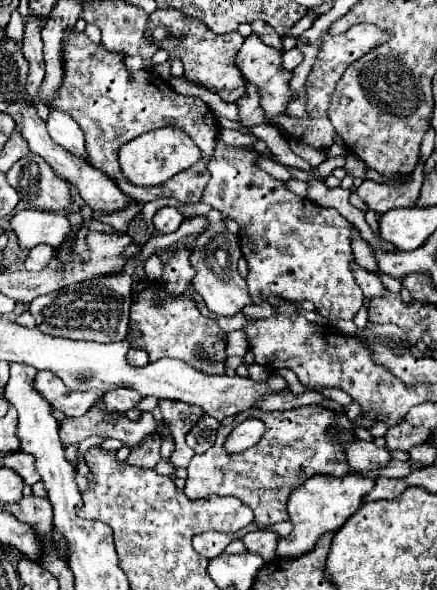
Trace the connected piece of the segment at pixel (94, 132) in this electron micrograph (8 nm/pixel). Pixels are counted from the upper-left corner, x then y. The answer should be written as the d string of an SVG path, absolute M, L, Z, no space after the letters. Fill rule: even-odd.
M67 31L65 41L65 77L53 109L69 113L85 133L89 163L107 173L123 193L139 203L155 201L161 197L175 197L181 203L199 203L203 189L209 181L207 163L213 157L219 121L213 111L197 97L185 97L171 89L171 85L155 71L127 71L123 53L107 51L103 45L93 43L85 33ZM175 119L183 119L183 131L201 149L201 159L187 171L177 173L171 181L157 187L131 185L117 163L117 151L131 139L159 127L175 127Z

